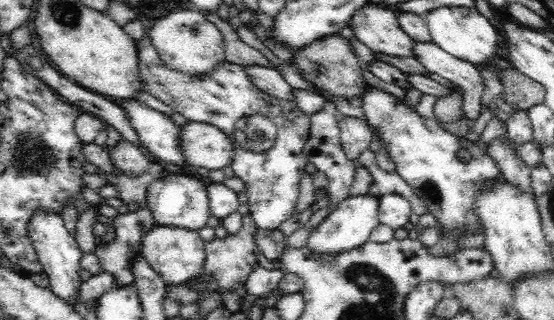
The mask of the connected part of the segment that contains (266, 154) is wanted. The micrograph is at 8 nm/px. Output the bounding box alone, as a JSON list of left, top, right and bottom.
[135,33,309,230]

